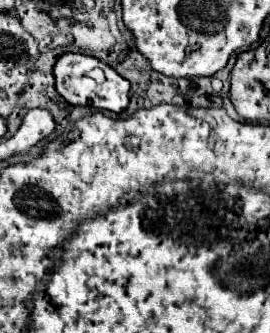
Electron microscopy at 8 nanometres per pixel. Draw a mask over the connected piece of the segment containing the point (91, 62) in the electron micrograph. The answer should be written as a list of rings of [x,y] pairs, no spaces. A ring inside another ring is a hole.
[[[63,54],[55,64],[55,80],[57,80],[57,92],[73,106],[93,106],[99,110],[111,110],[111,112],[123,112],[129,106],[129,82],[121,78],[109,64],[87,56],[87,54]],[[91,68],[101,68],[105,72],[105,82],[97,84],[93,78],[87,76]]]

